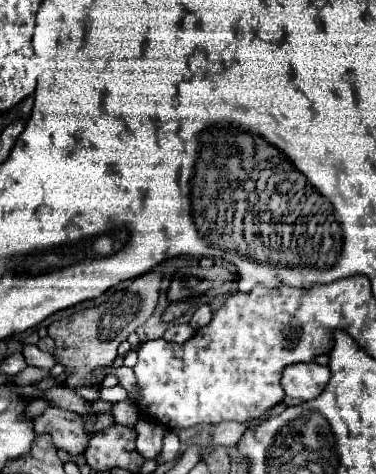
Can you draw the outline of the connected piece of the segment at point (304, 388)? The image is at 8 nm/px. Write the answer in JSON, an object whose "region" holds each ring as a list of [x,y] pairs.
{"region":[[[296,363],[288,365],[282,375],[282,387],[286,397],[298,397],[310,401],[322,393],[330,381],[330,369],[318,363]]]}

